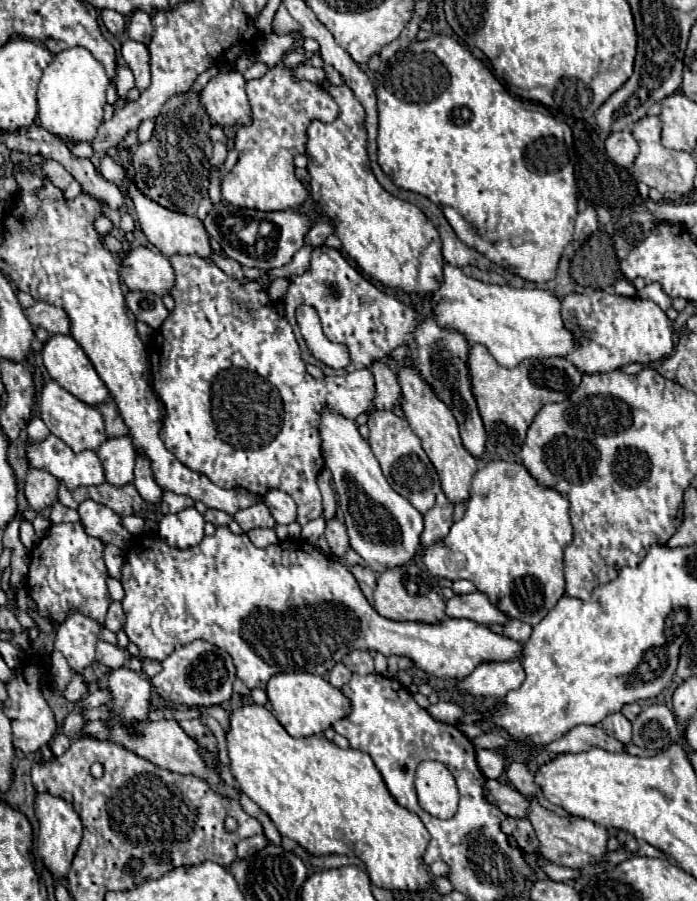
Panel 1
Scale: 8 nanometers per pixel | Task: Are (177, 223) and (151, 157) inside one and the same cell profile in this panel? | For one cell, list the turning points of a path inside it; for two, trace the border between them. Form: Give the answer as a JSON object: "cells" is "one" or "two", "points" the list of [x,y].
{"cells":"two","points":[[131,171],[132,180],[142,188],[142,192],[147,197],[155,200],[159,205],[163,205],[163,207],[171,208],[171,211],[196,216]]}

